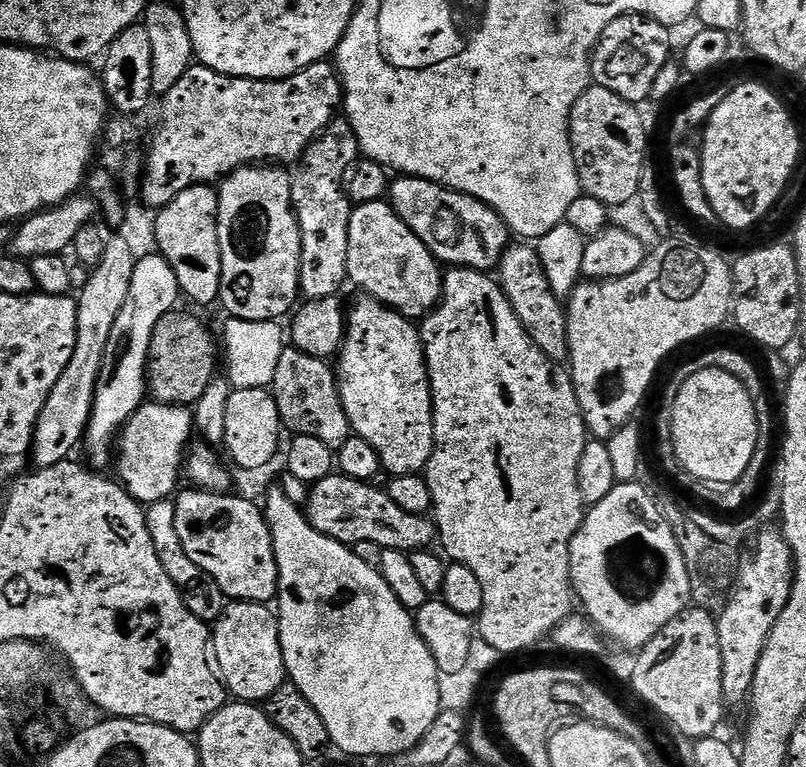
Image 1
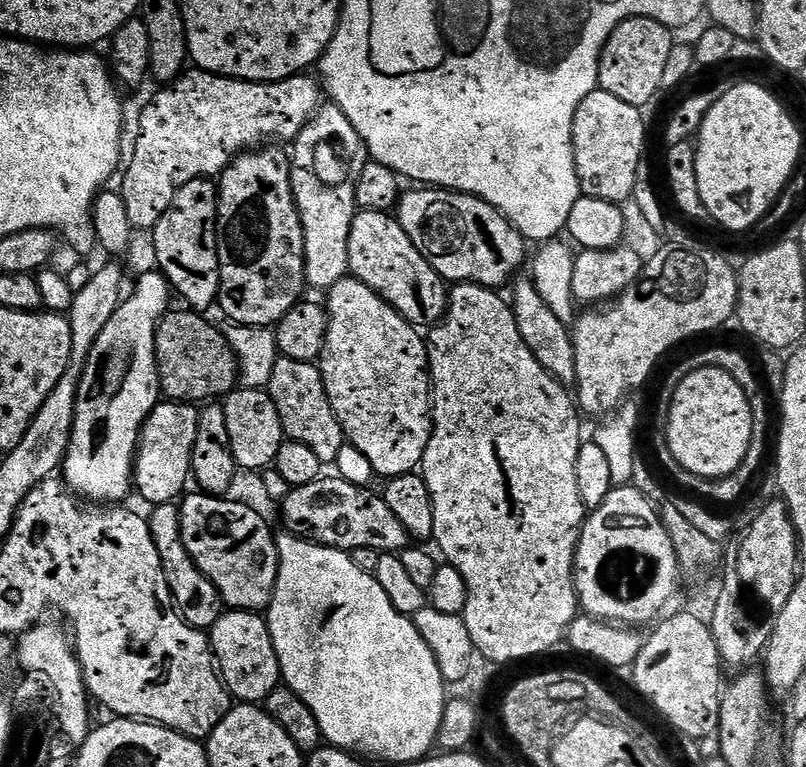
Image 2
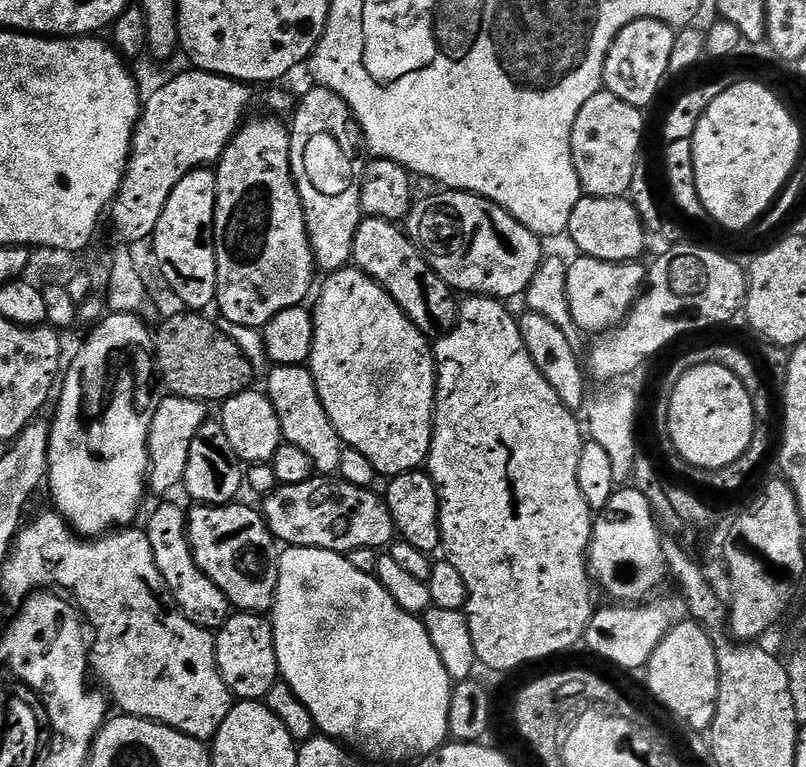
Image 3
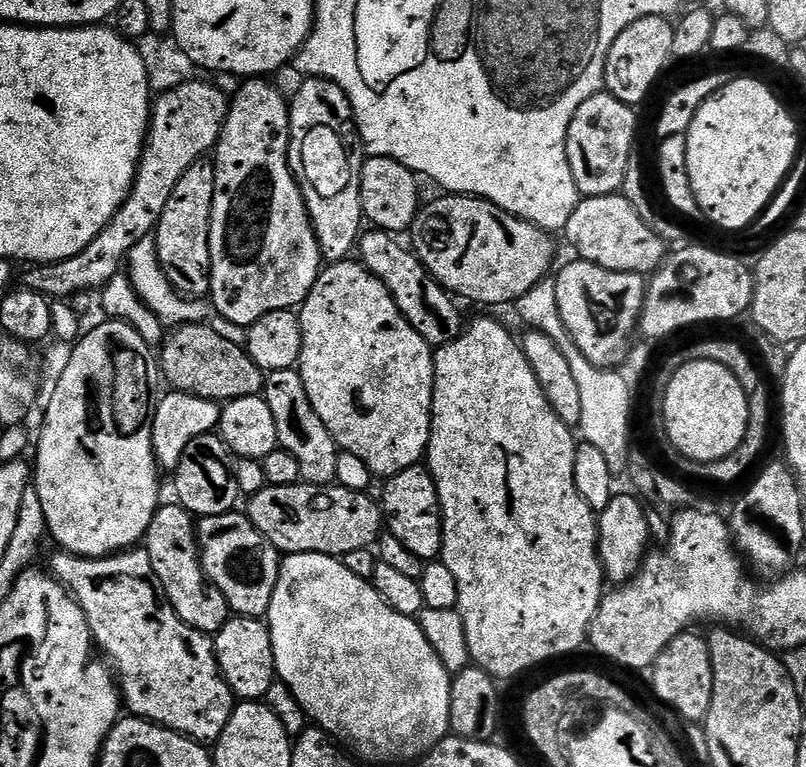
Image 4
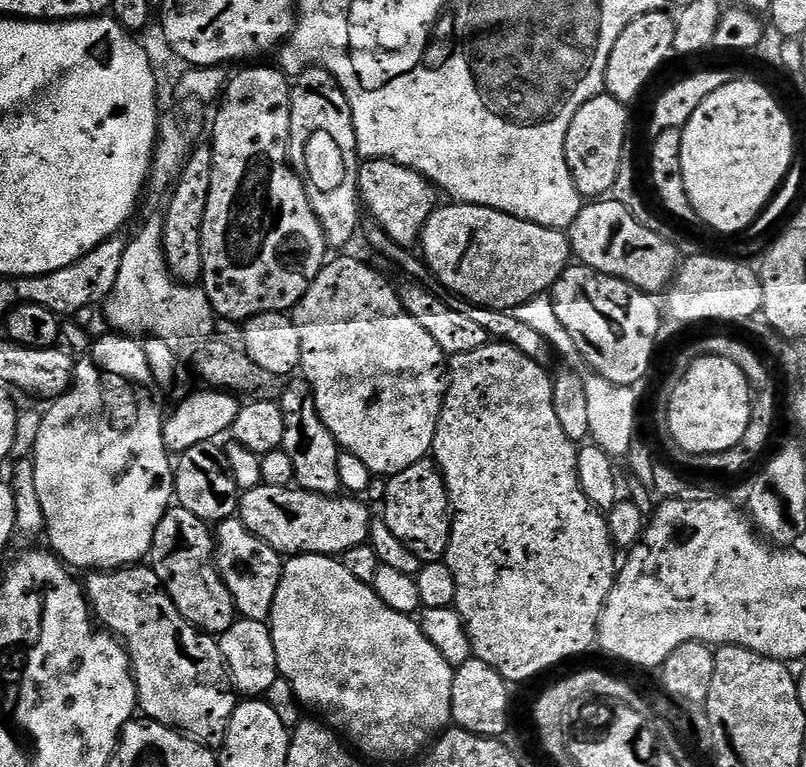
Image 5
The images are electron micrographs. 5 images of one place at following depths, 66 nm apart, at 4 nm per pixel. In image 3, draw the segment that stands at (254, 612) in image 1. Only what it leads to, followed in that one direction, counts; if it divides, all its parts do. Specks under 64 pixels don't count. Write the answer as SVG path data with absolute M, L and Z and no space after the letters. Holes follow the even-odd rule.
M237 611L235 614L229 615L226 623L215 633L215 637L218 670L222 674L226 686L232 692L233 697L240 700L263 701L267 697L268 691L278 683L278 677L280 676L271 623L263 615L254 612Z

